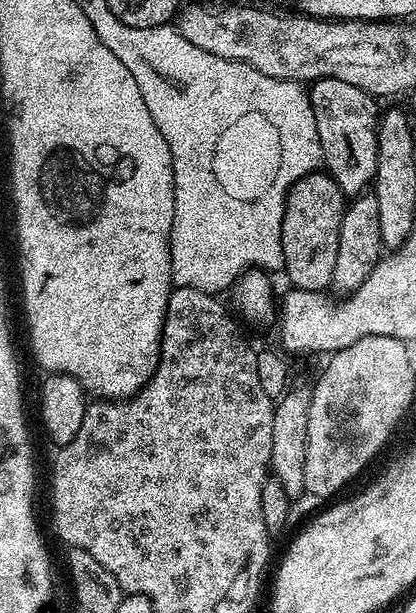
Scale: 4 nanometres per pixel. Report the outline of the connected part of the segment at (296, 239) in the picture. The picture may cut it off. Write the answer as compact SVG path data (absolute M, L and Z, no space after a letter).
M325 172L305 174L288 192L282 221L282 247L284 248L284 274L290 277L289 285L296 290L325 291L333 283L336 256L340 248L340 220L344 216L348 199Z

